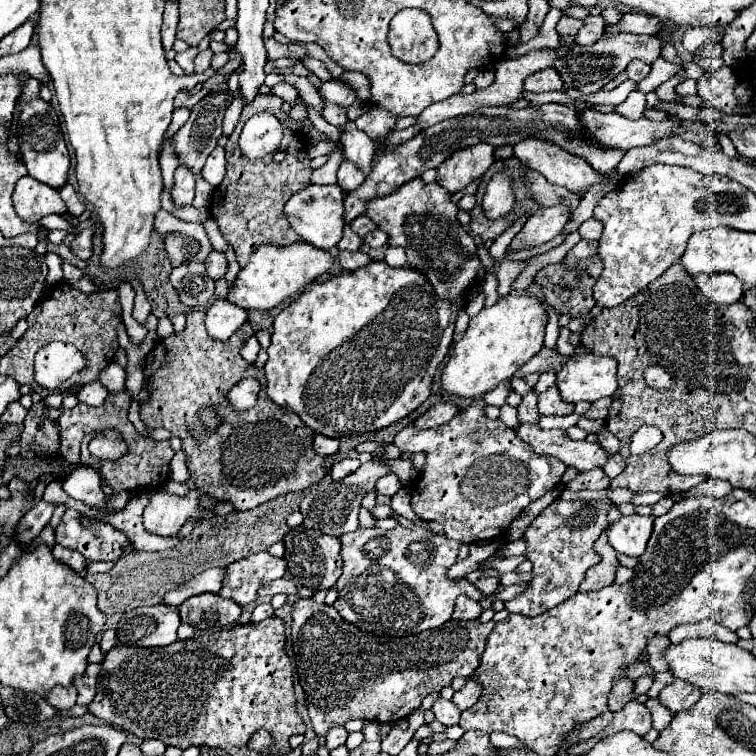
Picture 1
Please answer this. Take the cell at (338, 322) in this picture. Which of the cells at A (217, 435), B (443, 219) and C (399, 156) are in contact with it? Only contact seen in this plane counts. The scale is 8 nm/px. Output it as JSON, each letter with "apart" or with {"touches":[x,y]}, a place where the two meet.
{"A":{"touches":[278,403]},"B":{"touches":[431,285]},"C":"apart"}

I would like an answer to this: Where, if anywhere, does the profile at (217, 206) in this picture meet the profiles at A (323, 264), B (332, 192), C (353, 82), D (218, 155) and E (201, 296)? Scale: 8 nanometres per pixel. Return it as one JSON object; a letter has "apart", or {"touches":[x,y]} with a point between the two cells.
{"A":{"touches":[269,244]},"B":{"touches":[286,216]},"C":"apart","D":{"touches":[225,167]},"E":"apart"}

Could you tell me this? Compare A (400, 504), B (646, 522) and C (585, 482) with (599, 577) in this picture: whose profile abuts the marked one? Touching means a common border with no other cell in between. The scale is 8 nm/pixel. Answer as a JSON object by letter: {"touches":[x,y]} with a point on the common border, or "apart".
{"A":"apart","B":{"touches":[610,544]},"C":"apart"}

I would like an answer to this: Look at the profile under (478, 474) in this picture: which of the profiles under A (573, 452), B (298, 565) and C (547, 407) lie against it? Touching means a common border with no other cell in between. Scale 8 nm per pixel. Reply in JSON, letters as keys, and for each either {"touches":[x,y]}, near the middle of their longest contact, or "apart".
{"A":{"touches":[534,450]},"B":"apart","C":"apart"}

